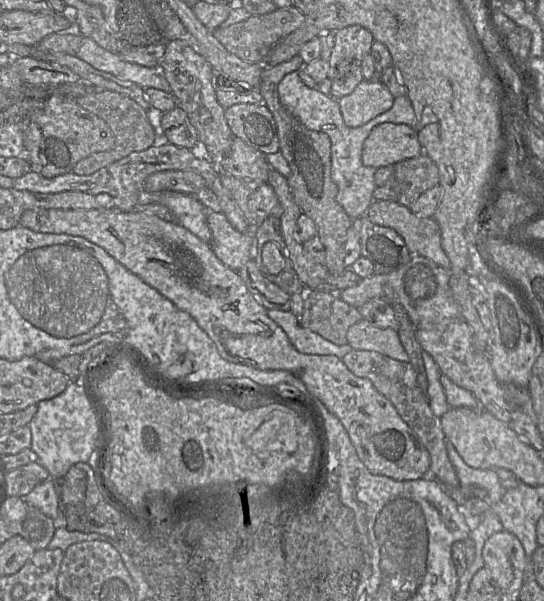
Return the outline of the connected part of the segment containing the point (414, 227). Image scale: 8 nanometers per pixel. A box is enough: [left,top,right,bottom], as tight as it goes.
[365,200,451,271]

